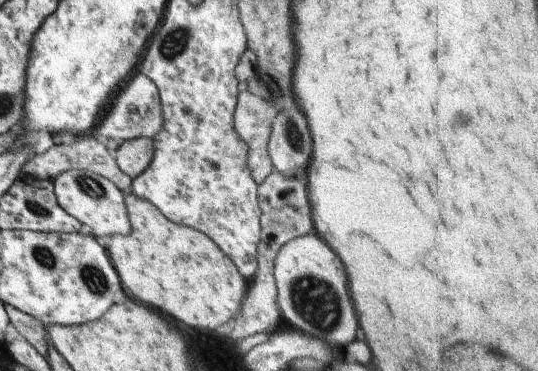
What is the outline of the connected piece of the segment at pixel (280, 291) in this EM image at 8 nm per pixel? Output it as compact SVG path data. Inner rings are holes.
M311 230L305 235L289 240L280 247L274 259L272 272L280 319L288 329L299 330L311 337L325 339L328 344L335 343L341 347L353 341L353 335L357 331L357 319L355 319L351 301L347 297L347 279L345 279L343 265L315 231Z

